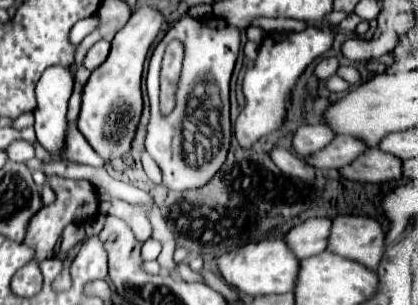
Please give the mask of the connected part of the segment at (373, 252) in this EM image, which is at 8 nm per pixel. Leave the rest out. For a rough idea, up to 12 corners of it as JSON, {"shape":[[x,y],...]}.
{"shape":[[372,217],[334,219],[328,251],[376,271],[386,233]]}

